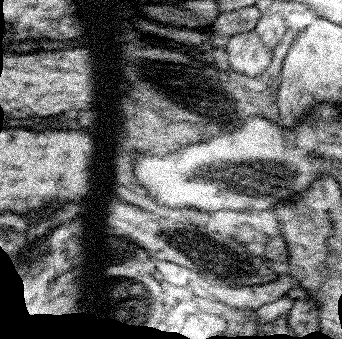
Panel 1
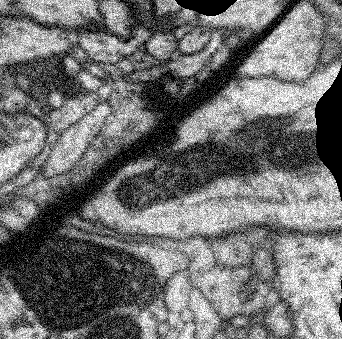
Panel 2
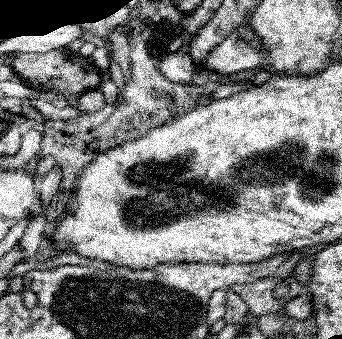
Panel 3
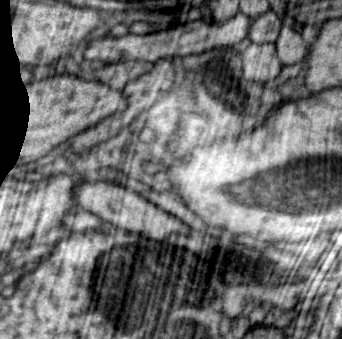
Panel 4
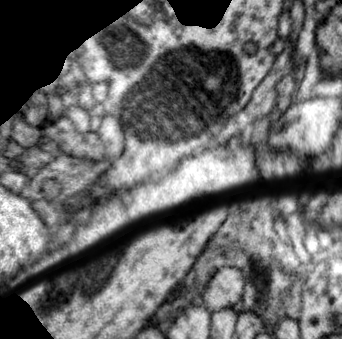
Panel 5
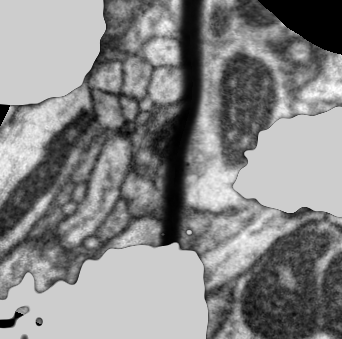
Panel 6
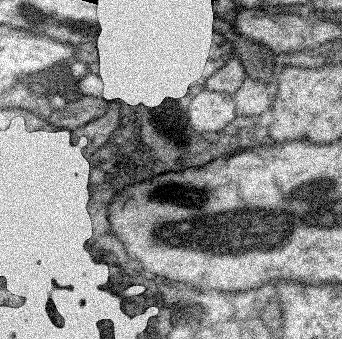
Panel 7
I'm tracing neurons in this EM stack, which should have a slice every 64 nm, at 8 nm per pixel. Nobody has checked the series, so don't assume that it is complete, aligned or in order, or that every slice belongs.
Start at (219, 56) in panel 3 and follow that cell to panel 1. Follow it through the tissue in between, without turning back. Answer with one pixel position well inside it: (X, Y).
(273, 29)

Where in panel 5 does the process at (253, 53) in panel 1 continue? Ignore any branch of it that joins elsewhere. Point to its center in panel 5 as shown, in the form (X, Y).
(224, 287)

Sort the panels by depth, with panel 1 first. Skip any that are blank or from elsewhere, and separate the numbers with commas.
1, 6, 4, 7, 2, 5, 3

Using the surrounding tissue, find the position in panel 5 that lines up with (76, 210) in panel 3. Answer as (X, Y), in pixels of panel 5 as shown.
(264, 169)

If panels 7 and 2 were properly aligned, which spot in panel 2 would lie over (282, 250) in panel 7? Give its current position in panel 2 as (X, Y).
(260, 188)

